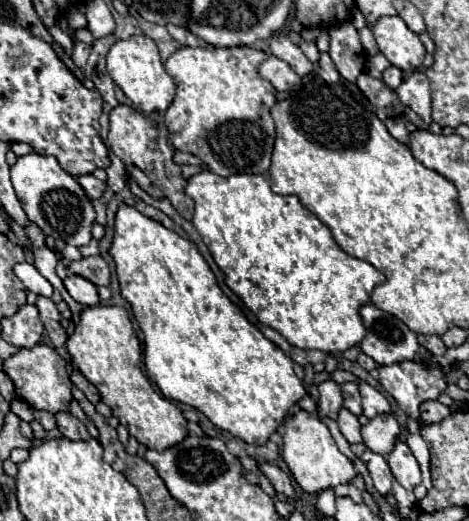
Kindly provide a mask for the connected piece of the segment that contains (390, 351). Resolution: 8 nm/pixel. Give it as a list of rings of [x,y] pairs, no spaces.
[[[373,303],[363,305],[359,315],[367,329],[367,335],[361,341],[361,351],[373,357],[379,365],[409,361],[417,355],[417,335],[401,319],[383,313]]]

